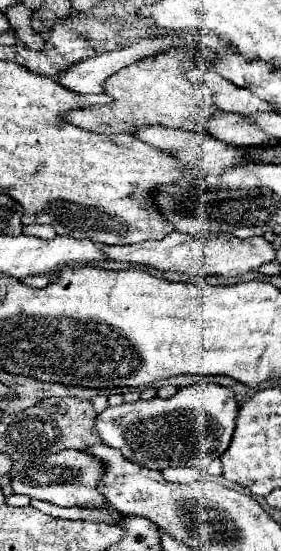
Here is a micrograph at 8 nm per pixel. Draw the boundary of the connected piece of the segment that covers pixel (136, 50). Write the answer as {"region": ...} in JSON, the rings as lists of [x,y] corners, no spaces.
{"region":[[[169,34],[169,36],[161,36],[161,38],[141,40],[133,46],[81,60],[81,62],[73,64],[67,72],[63,72],[59,82],[65,88],[75,90],[79,94],[101,94],[103,92],[101,84],[105,82],[105,78],[109,78],[109,74],[125,68],[127,64],[131,64],[139,58],[147,58],[161,50],[173,48],[175,42],[177,42],[177,38]]]}

